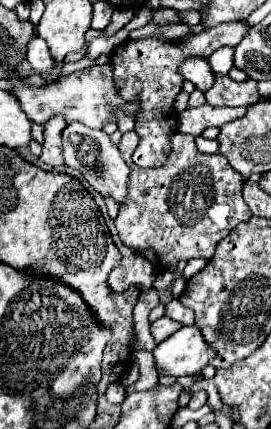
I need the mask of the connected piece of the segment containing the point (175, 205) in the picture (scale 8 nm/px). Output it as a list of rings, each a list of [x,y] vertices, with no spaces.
[[[136,132],[122,134],[118,148],[132,174],[128,182],[128,200],[118,212],[116,228],[128,248],[150,256],[150,260],[156,260],[162,270],[168,270],[168,264],[180,260],[210,260],[216,244],[226,238],[238,222],[252,218],[252,212],[242,198],[242,176],[232,170],[222,154],[198,152],[194,136],[182,132],[174,134],[172,152],[160,168],[138,168],[132,162],[136,146]]]

